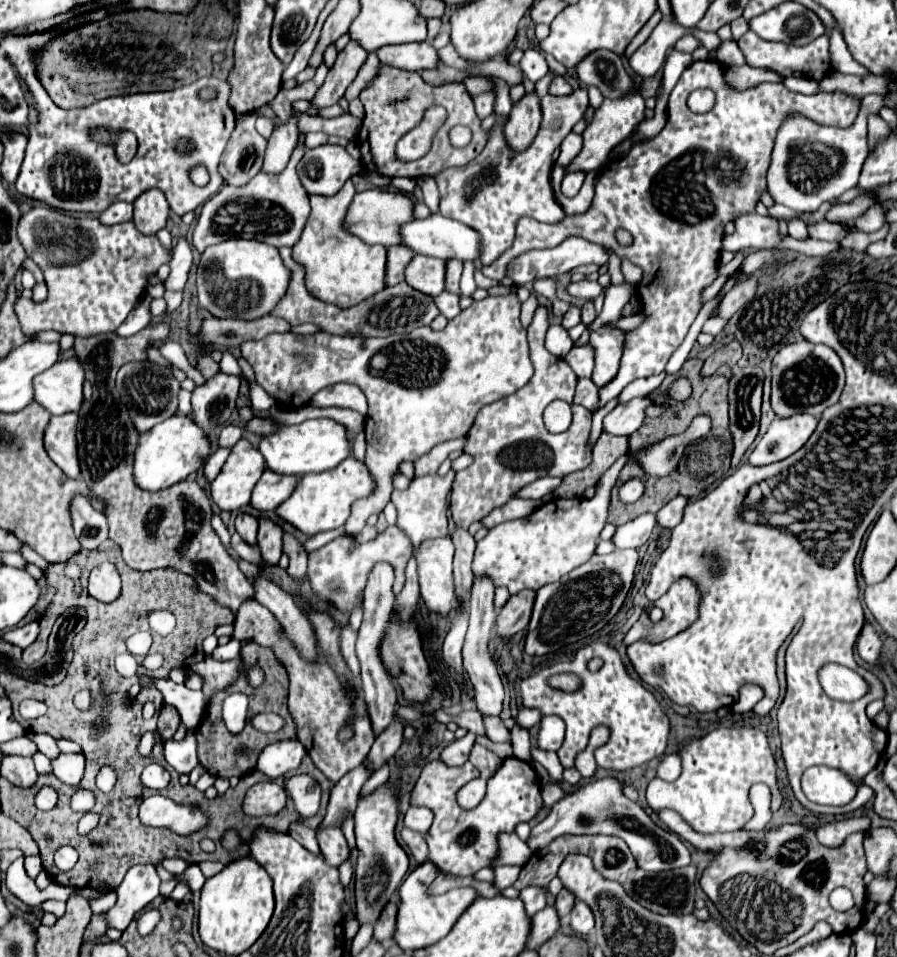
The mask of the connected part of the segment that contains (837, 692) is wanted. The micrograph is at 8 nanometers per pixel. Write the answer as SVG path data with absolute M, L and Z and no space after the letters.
M824 664L818 672L818 680L822 690L832 700L854 702L856 698L862 698L868 692L866 680L842 664Z

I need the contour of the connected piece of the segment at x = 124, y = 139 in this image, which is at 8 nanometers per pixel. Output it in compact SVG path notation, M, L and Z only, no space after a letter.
M100 126L98 130L92 130L94 140L100 140L102 144L110 144L116 150L118 162L126 164L134 158L136 154L136 136L130 130L112 130Z

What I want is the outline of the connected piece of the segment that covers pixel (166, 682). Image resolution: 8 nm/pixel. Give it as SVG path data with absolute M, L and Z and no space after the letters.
M142 676L134 686L138 688L139 693L143 687L152 685L164 694L166 704L172 704L178 708L180 718L188 730L194 728L196 722L202 720L205 708L205 697L202 690L190 690L184 684L170 682L170 679L154 679L147 676Z

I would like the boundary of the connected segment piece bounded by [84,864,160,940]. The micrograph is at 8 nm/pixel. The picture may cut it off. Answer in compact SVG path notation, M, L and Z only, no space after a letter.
M138 864L128 870L122 884L116 888L118 902L104 914L94 914L90 920L84 940L94 940L106 932L106 926L124 930L130 920L158 896L160 878L154 864Z

